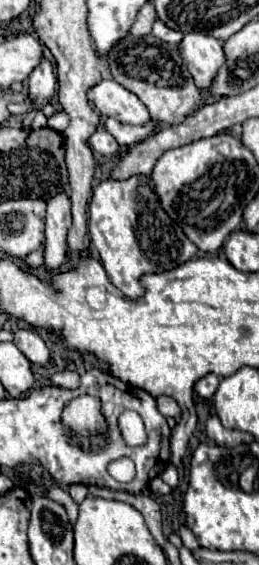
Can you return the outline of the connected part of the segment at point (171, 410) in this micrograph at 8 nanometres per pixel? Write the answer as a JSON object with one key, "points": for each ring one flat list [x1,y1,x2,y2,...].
{"points":[[158,396,156,398,158,402,158,410,164,414,164,416,180,416,180,406,170,398,170,396]]}

